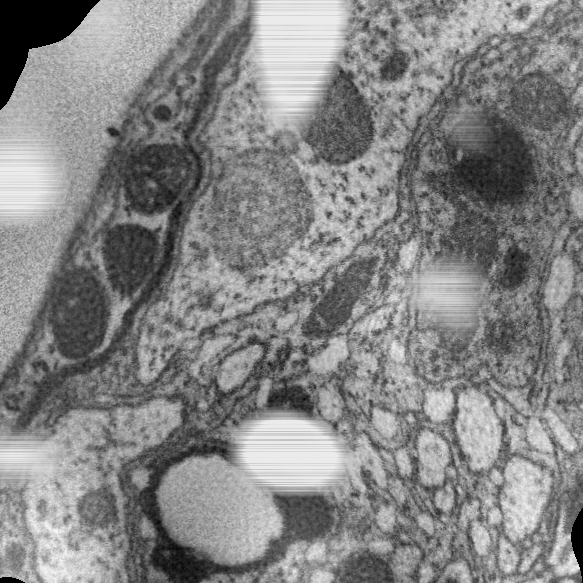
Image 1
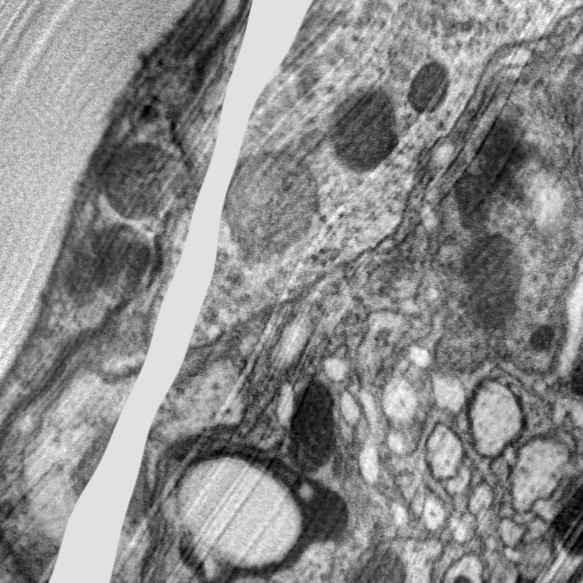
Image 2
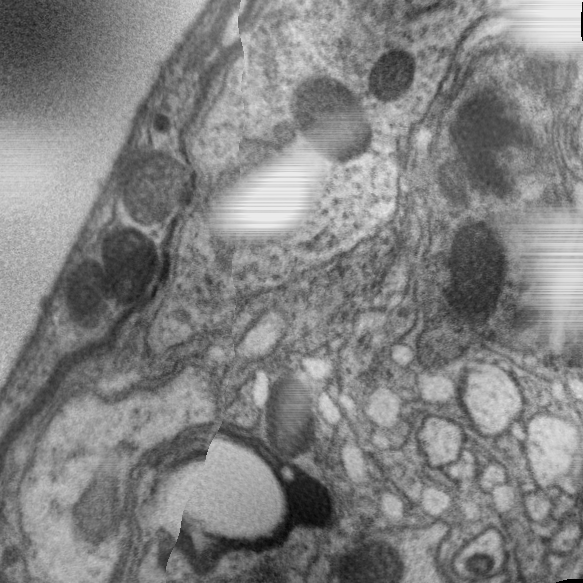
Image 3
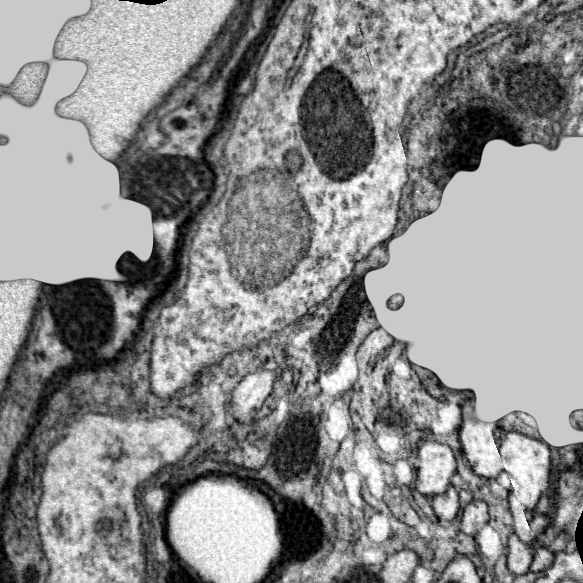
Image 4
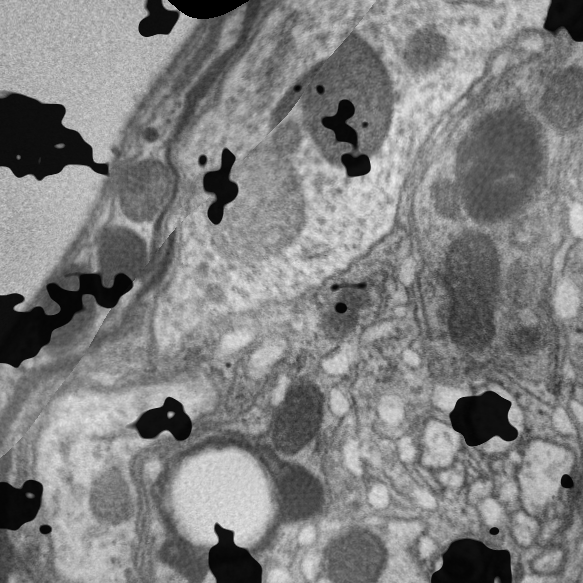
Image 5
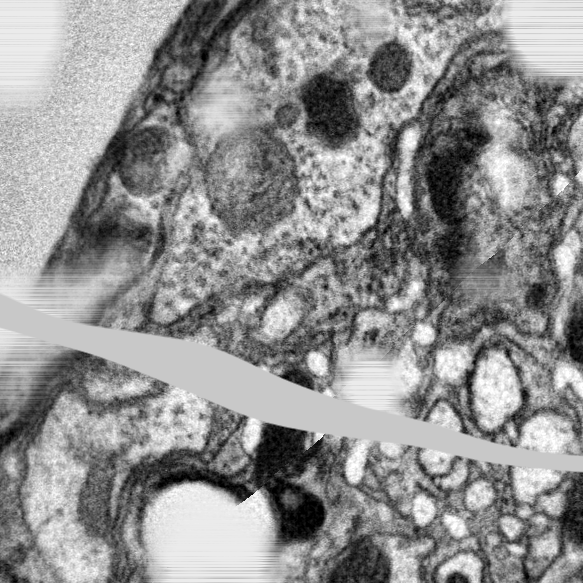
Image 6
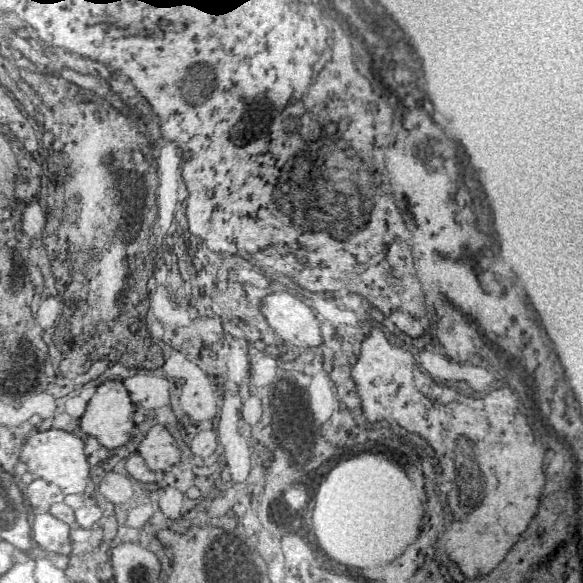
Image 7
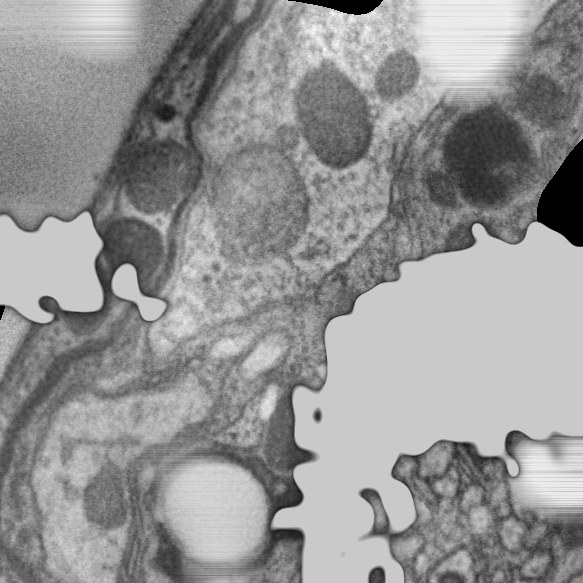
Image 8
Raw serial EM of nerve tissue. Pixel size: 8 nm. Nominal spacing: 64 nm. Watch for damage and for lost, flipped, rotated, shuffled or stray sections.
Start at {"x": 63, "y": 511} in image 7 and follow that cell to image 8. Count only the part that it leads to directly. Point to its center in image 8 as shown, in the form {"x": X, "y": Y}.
{"x": 538, "y": 530}

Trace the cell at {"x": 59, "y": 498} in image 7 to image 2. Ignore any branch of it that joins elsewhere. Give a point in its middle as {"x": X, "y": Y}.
{"x": 545, "y": 509}

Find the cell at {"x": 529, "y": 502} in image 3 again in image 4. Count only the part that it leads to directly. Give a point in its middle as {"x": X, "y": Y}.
{"x": 519, "y": 562}

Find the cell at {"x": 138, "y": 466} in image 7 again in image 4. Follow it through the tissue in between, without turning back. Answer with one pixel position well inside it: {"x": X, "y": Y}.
{"x": 445, "y": 507}

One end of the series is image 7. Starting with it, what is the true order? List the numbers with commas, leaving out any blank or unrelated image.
7, 6, 2, 3, 8, 5, 1, 4

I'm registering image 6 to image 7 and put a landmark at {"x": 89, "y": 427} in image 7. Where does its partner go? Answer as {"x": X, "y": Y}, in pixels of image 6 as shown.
{"x": 512, "y": 402}

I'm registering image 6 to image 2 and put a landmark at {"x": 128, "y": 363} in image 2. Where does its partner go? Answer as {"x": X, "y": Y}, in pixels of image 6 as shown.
{"x": 116, "y": 395}

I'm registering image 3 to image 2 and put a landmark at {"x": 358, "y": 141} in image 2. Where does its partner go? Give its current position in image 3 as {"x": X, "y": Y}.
{"x": 330, "y": 130}

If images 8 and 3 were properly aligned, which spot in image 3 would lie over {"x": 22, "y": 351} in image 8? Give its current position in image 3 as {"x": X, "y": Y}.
{"x": 27, "y": 354}

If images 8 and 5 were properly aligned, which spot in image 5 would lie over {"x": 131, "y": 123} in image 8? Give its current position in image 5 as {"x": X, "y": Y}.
{"x": 120, "y": 142}

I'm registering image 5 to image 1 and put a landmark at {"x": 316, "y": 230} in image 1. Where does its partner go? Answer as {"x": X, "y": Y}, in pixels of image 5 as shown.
{"x": 308, "y": 238}

